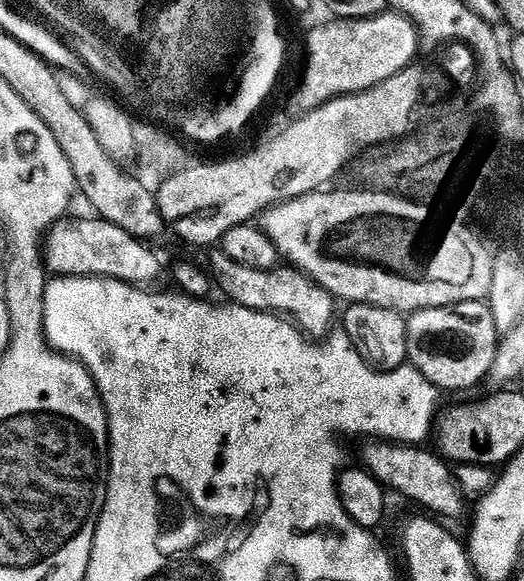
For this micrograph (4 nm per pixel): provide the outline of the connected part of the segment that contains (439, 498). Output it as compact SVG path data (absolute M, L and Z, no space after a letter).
M368 441L365 444L359 462L385 488L392 490L393 487L398 494L405 495L412 503L417 503L420 506L417 508L437 516L458 517L463 513L466 501L456 484L455 474L435 450L423 451L425 448L420 445L391 441Z

